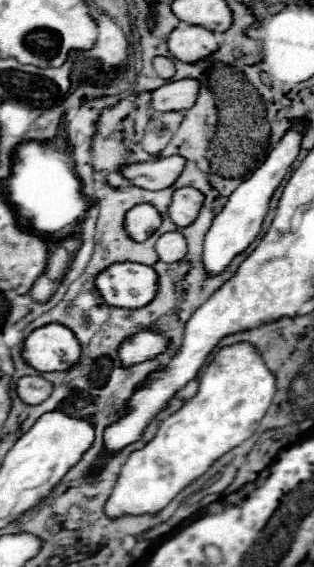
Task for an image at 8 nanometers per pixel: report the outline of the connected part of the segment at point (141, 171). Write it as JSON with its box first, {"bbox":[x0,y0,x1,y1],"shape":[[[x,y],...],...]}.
{"bbox":[122,156,186,190],"shape":[[[168,156],[160,160],[150,160],[144,164],[124,166],[122,174],[134,186],[140,186],[146,190],[162,190],[162,188],[170,188],[174,180],[178,180],[184,166],[186,166],[186,160],[182,160],[182,156]]]}

